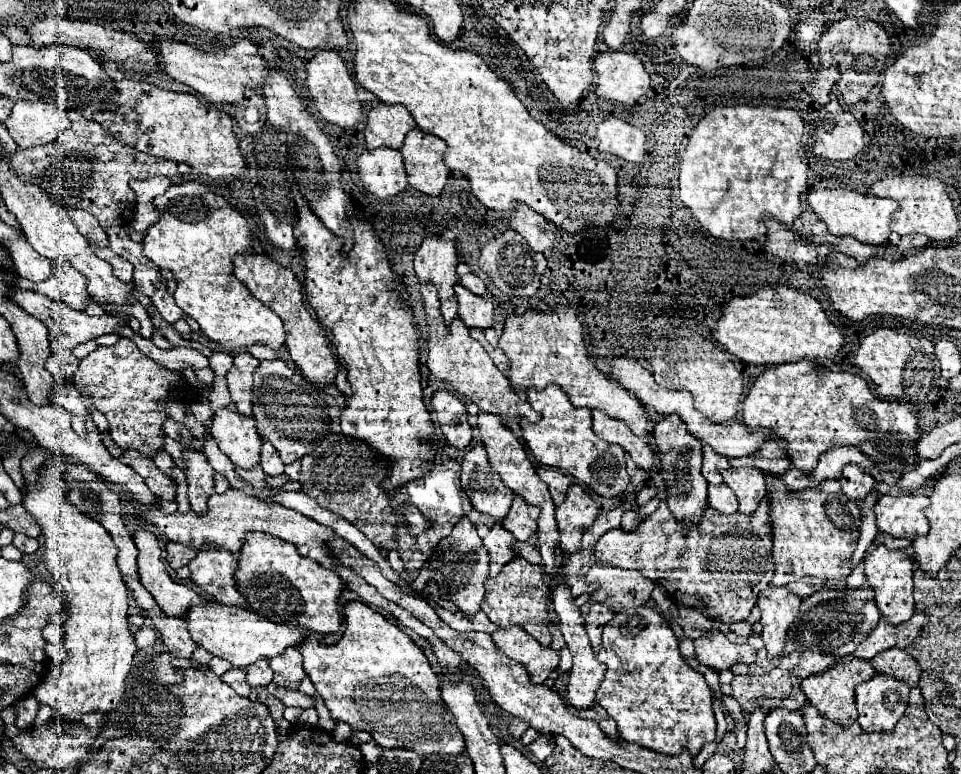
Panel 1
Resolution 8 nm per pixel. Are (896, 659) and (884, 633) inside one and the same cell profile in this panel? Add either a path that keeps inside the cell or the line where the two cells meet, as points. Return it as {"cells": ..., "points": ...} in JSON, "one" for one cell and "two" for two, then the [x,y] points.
{"cells":"two","points":[[871,661],[877,654],[879,654],[879,652],[883,652],[883,650],[888,650],[889,648],[893,648],[893,646],[905,648]]}

